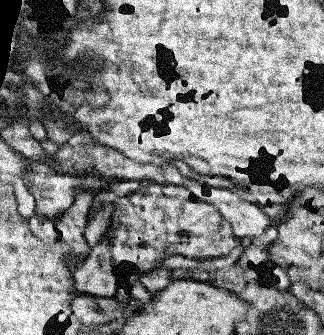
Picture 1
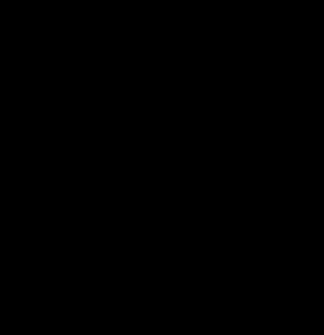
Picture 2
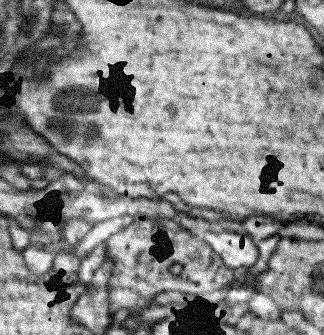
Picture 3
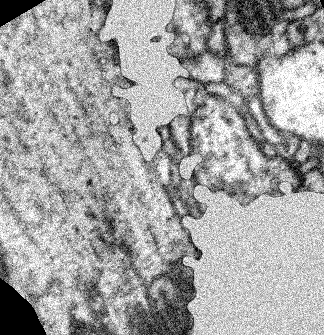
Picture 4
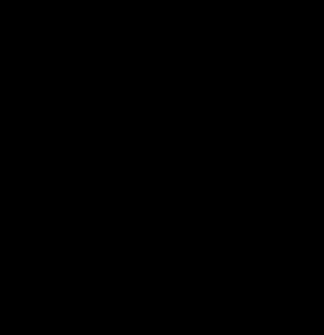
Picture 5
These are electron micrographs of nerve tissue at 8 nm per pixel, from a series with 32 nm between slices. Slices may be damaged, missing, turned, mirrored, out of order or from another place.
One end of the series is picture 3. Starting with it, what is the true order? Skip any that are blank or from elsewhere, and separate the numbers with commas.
3, 1, 4

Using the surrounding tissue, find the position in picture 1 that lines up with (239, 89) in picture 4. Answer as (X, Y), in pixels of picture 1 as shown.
(226, 272)

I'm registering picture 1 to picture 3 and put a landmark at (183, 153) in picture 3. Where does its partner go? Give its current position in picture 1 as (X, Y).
(191, 119)

